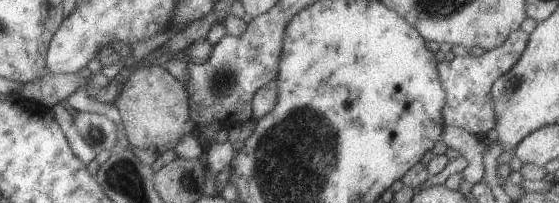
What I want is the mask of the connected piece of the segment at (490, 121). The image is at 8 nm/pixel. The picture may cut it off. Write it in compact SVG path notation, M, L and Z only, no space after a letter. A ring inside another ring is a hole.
M520 28L512 32L502 46L486 51L482 56L458 55L453 60L437 64L446 91L446 104L442 109L446 125L460 127L476 136L485 136L487 132L495 129L497 120L491 95L492 85L518 62L528 41L529 34Z

